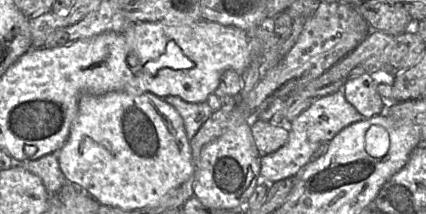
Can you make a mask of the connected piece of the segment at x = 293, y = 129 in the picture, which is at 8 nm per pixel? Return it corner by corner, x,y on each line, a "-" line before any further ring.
342,89
313,100
295,119
287,123
287,142
276,151
260,158
261,180
264,183
275,183
295,176
312,160
313,153
321,144
329,142
343,128
363,118
346,100

